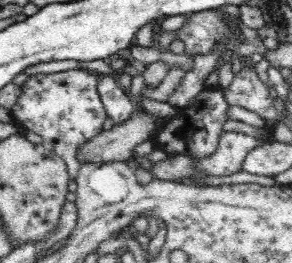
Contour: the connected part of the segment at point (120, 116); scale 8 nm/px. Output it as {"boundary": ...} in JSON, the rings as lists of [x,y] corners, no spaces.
{"boundary":[[[114,74],[97,75],[99,82],[99,97],[107,110],[108,118],[112,118],[116,125],[129,119],[136,111],[137,105],[117,81]]]}

